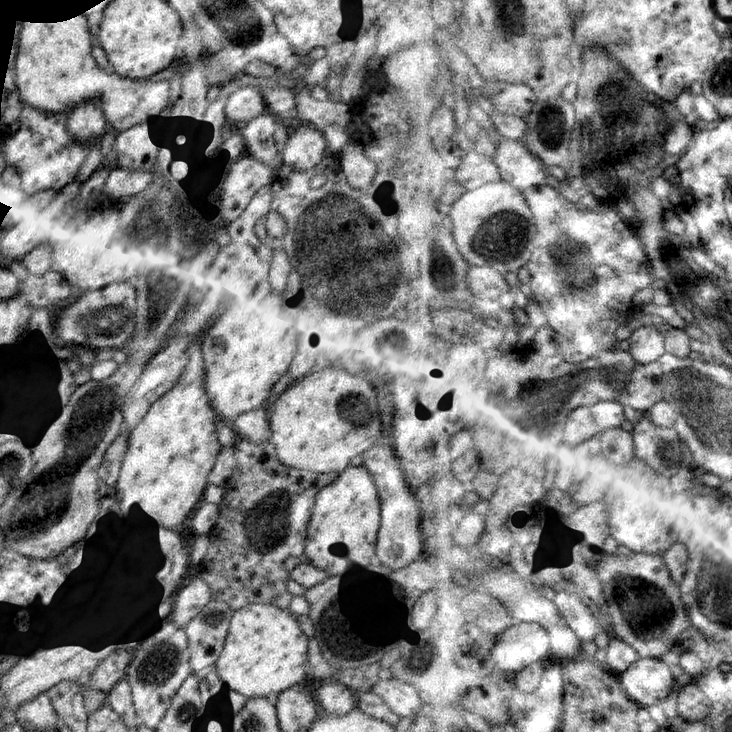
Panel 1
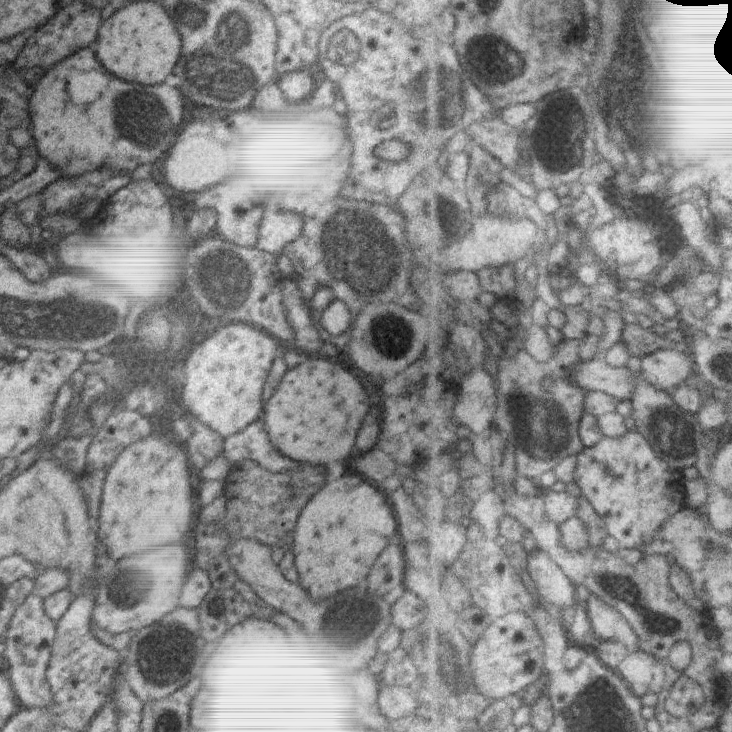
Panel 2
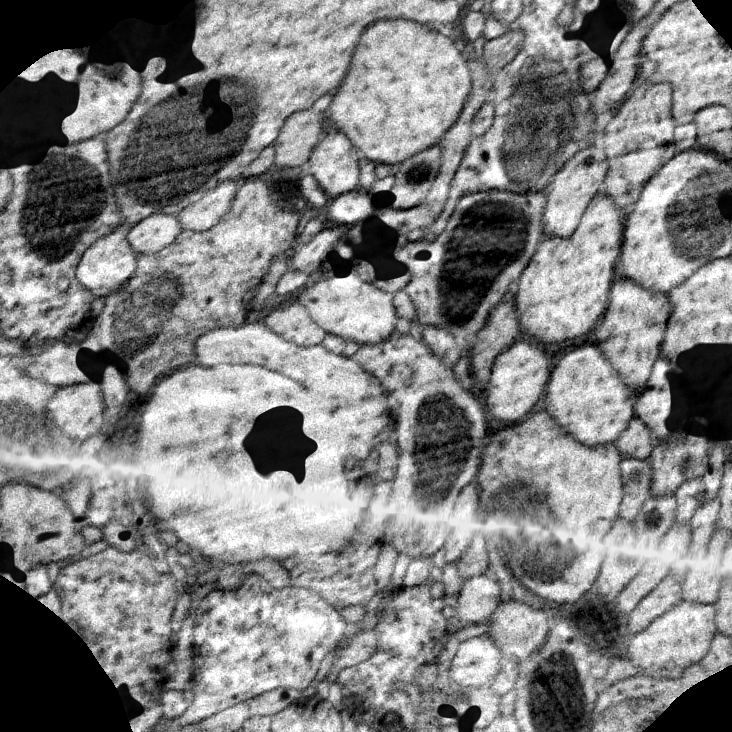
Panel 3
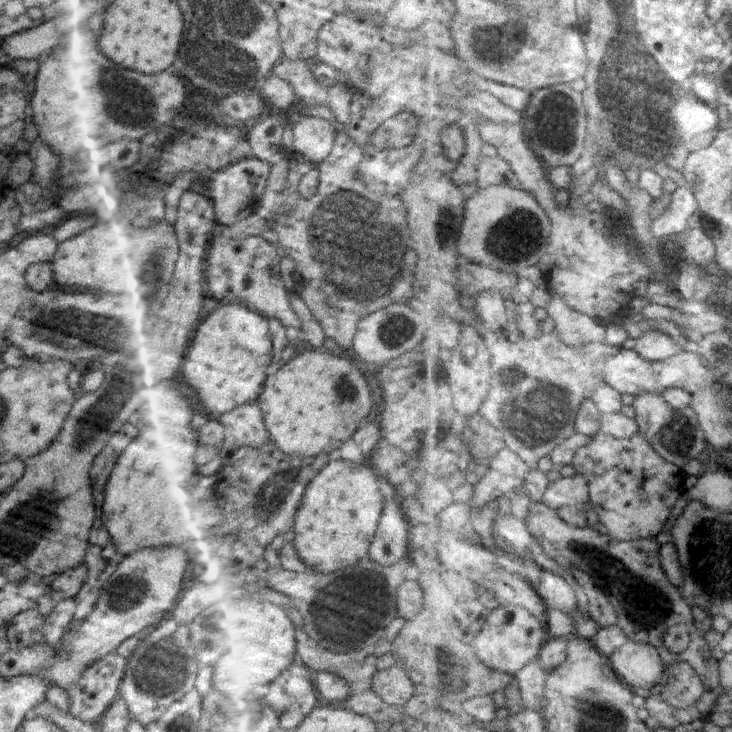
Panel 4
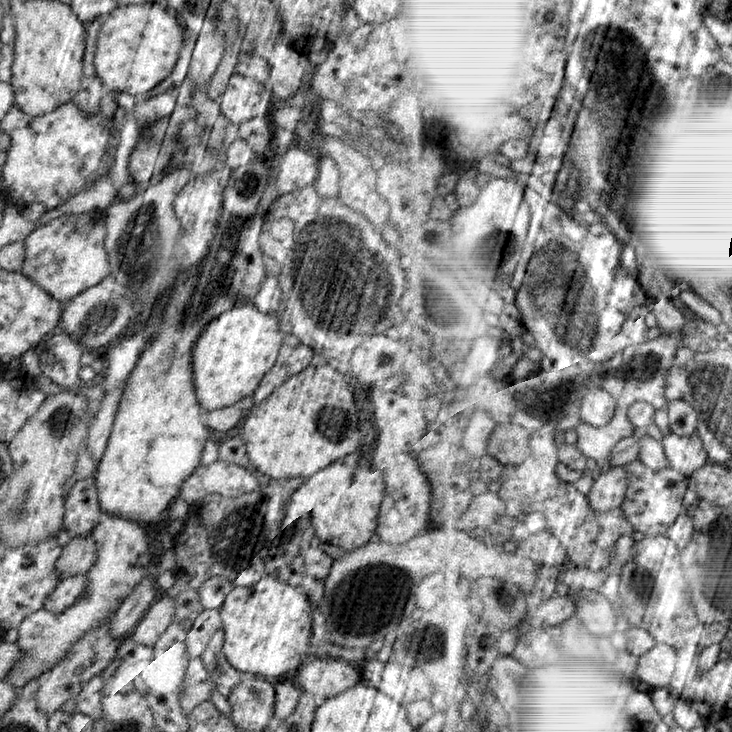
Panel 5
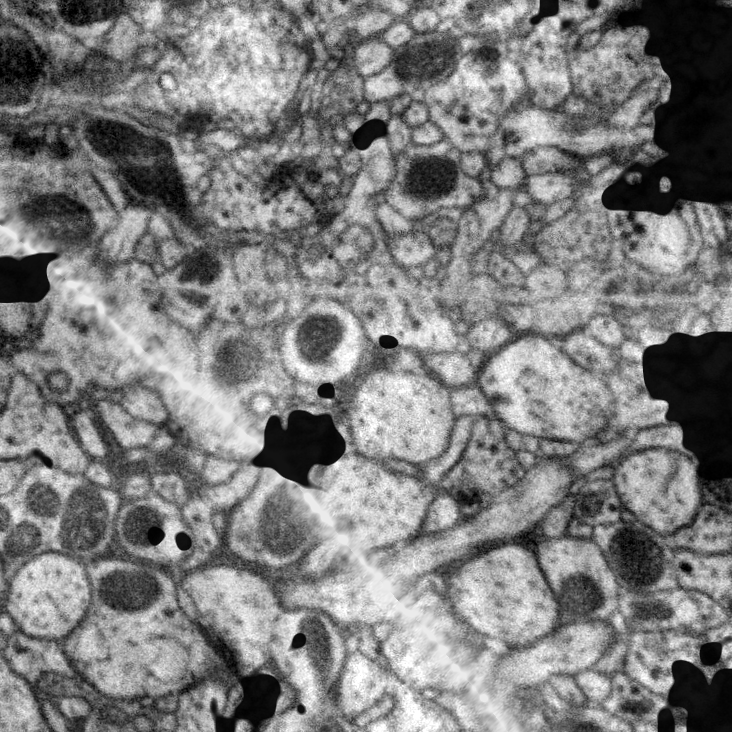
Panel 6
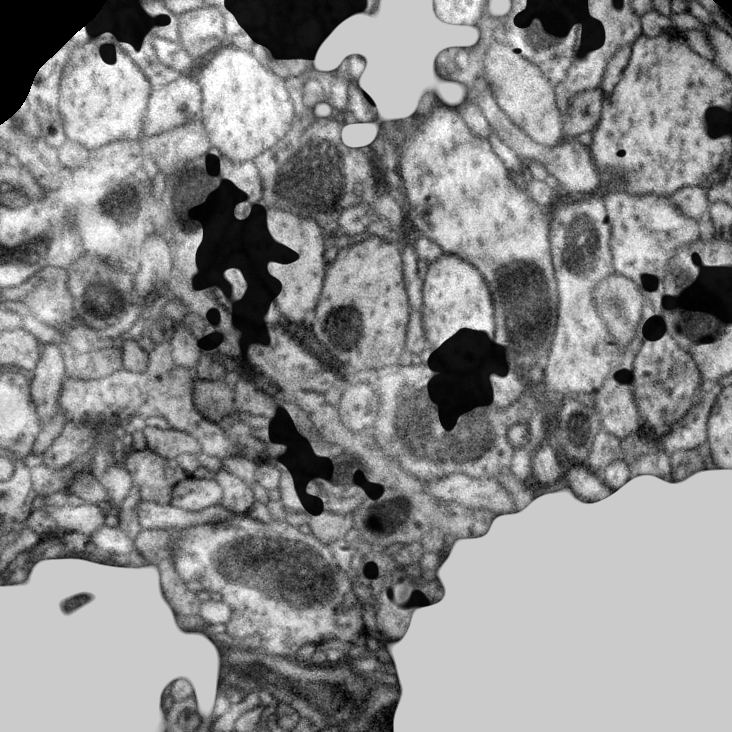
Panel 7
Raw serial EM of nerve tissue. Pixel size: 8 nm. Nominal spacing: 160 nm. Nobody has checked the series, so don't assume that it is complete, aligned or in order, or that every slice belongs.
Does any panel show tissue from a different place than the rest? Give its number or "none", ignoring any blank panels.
3

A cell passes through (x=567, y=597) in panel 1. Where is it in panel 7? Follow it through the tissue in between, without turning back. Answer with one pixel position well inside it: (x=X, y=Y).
(x=17, y=349)

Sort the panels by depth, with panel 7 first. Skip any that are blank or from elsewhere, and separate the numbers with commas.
7, 5, 1, 4, 2, 6

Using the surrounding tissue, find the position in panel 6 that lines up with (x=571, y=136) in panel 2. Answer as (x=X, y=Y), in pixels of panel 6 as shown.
(x=133, y=147)

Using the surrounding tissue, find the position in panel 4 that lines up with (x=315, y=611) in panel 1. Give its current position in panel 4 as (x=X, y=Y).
(x=304, y=595)

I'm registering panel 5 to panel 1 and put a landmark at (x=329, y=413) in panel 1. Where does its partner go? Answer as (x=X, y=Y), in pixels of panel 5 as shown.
(x=304, y=421)

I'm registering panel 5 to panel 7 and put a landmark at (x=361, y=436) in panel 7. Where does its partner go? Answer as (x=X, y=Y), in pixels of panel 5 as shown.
(x=406, y=335)

